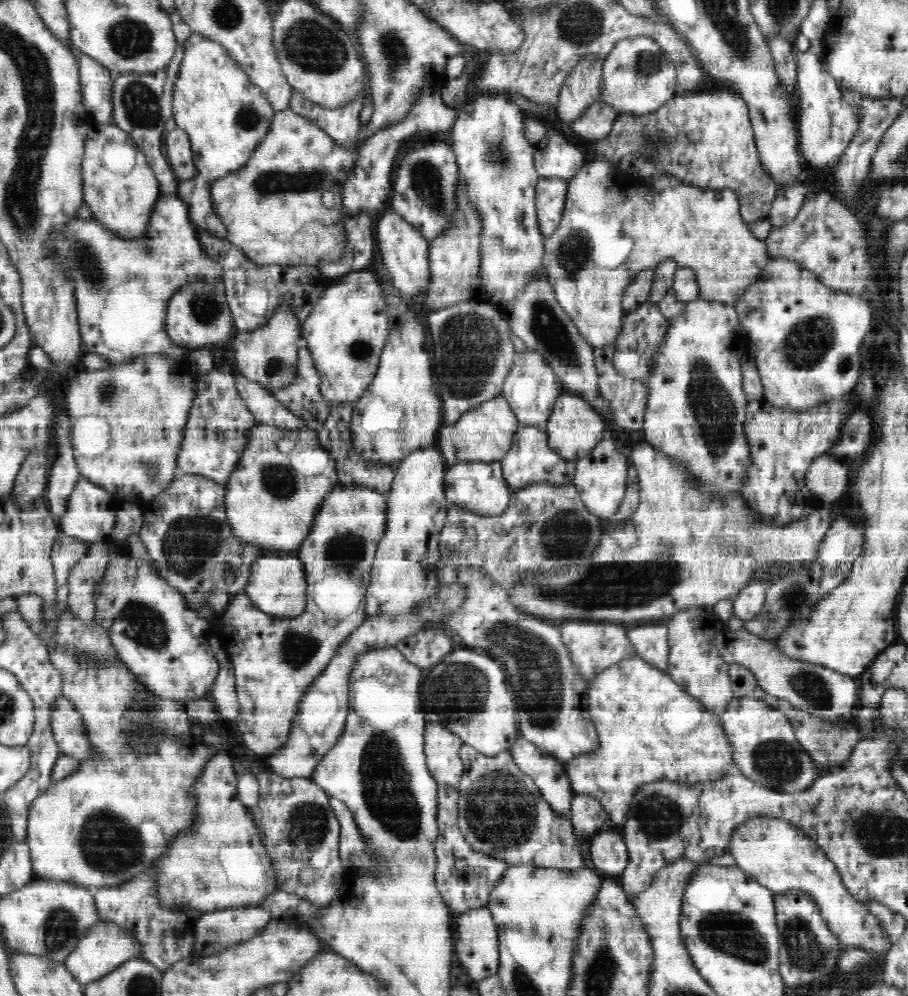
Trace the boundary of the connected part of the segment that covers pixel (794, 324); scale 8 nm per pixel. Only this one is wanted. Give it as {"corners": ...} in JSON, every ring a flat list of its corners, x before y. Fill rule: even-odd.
{"corners":[[772,258,769,260,764,270,760,272,758,280,756,280,752,286,748,286,746,292,734,302,733,306,736,309,736,313,738,313,738,321,740,321,742,332,744,332,747,340,751,340,751,343,754,343,754,348,751,348,751,357,755,361,755,366,757,367,763,386,763,399,766,402,781,410,812,410,816,402,826,404,826,402,830,402,830,400,834,400,834,398,838,398,839,396,844,396,845,393,854,390,858,380,860,380,860,372,862,372,862,368,860,368,860,347,862,346,862,340,864,340,866,334,870,332,873,322,872,307,870,307,870,303,868,303,866,299,837,291,836,289,826,286,819,281,816,274,811,270,800,267,791,260,786,260,785,258]]}

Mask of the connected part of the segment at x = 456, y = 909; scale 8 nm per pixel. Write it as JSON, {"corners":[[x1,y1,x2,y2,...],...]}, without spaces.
{"corners":[[440,785,438,788,438,812,436,812,439,833,435,844,436,885,452,915,482,908,489,902,492,889,505,876,510,866,502,860,475,852,460,832,458,818,458,786]]}

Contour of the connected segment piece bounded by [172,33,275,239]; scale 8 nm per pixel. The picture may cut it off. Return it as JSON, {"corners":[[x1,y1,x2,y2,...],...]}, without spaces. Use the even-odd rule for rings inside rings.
{"corners":[[198,33,184,42,184,54,172,88,172,116,176,126,188,133,196,176,180,180,177,196,188,203,192,224,226,239,226,225,216,215,210,198,212,182,246,165,270,130,275,110,263,90,252,84,228,51]]}

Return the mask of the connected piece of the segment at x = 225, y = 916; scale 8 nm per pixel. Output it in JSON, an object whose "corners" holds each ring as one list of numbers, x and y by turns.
{"corners":[[236,907,203,914,195,926,194,953,200,957,254,938,270,922,272,914,264,907]]}

